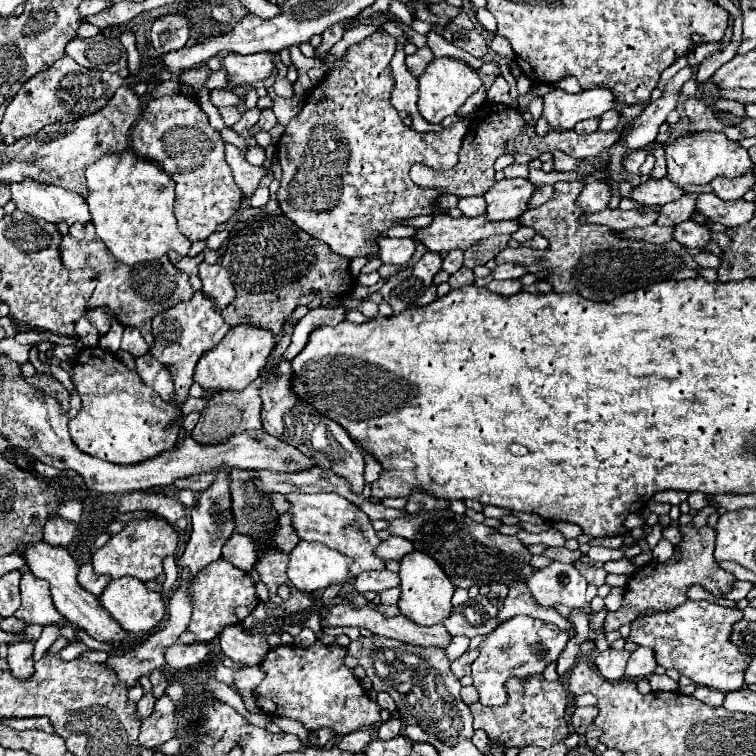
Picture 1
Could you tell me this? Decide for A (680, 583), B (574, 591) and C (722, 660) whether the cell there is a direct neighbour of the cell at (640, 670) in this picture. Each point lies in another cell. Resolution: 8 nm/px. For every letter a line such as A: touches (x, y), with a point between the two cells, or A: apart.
A: apart
B: apart
C: touches (653, 652)

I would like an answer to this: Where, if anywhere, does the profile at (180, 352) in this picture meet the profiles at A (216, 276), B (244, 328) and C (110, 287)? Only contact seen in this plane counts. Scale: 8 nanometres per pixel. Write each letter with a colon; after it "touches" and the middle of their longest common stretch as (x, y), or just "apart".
A: touches (212, 299)
B: touches (204, 352)
C: touches (162, 312)

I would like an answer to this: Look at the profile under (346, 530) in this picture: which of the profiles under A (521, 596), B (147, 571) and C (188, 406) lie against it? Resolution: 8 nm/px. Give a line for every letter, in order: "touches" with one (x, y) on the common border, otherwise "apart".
A: apart
B: apart
C: apart

